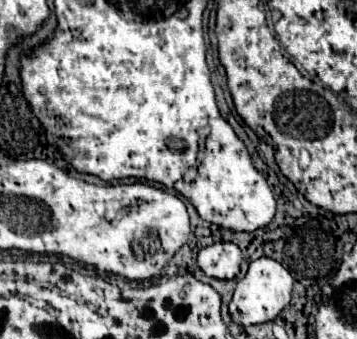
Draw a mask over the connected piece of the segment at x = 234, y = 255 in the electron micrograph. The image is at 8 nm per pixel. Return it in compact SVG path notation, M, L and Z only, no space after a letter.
M231 242L211 244L199 252L197 264L207 276L213 276L217 280L231 280L239 274L241 250Z

